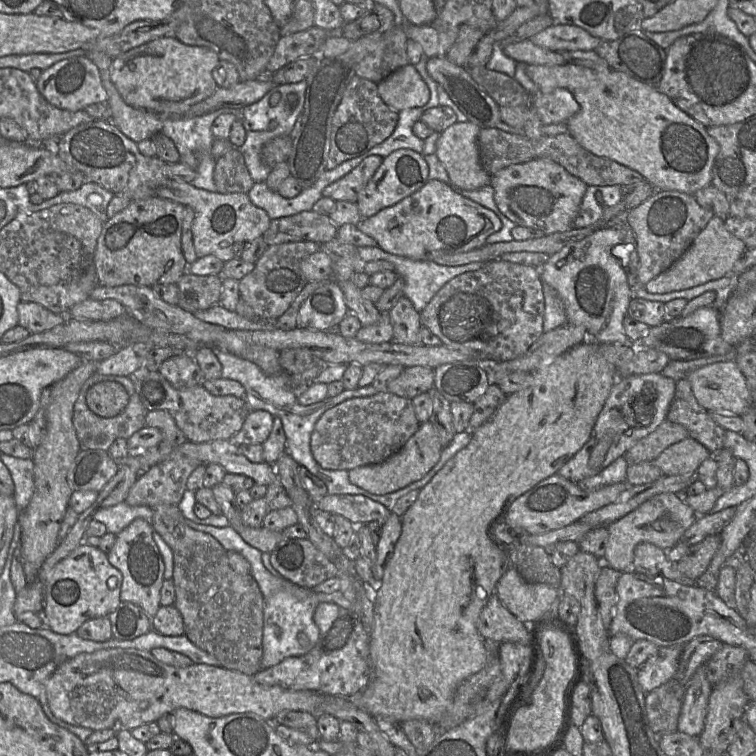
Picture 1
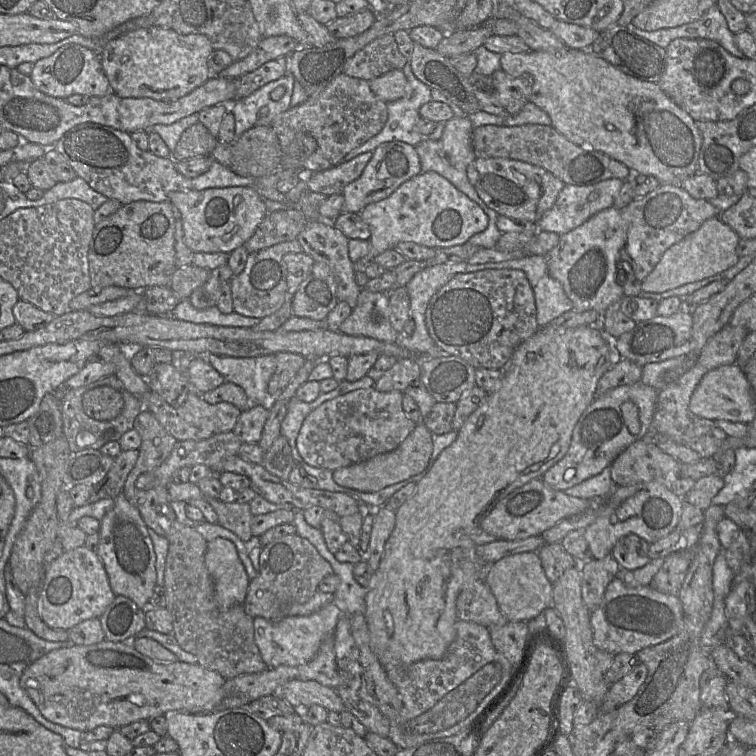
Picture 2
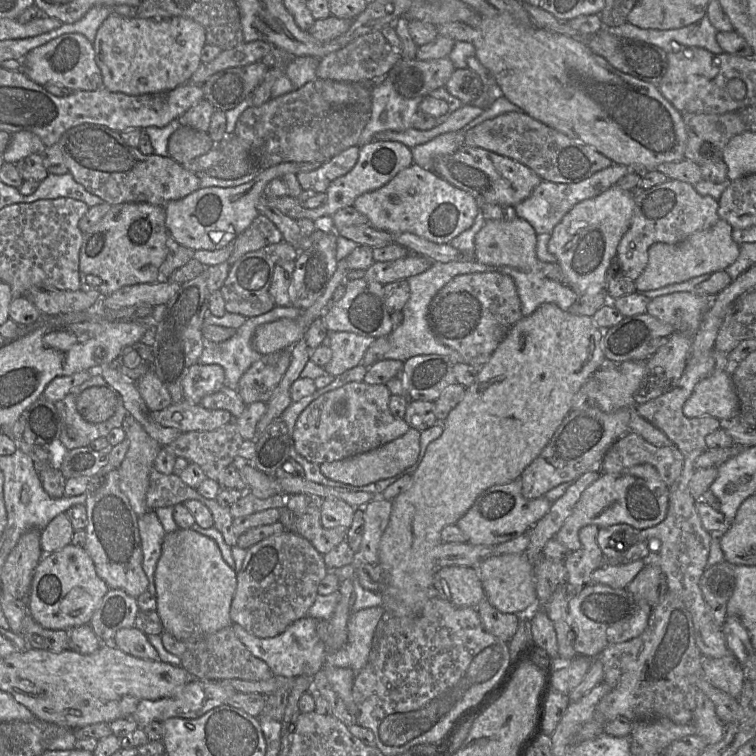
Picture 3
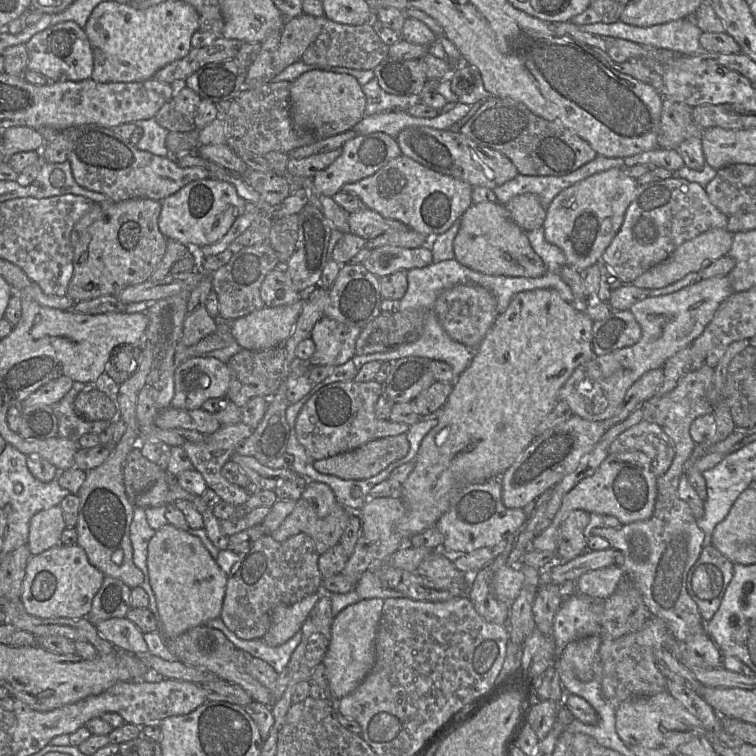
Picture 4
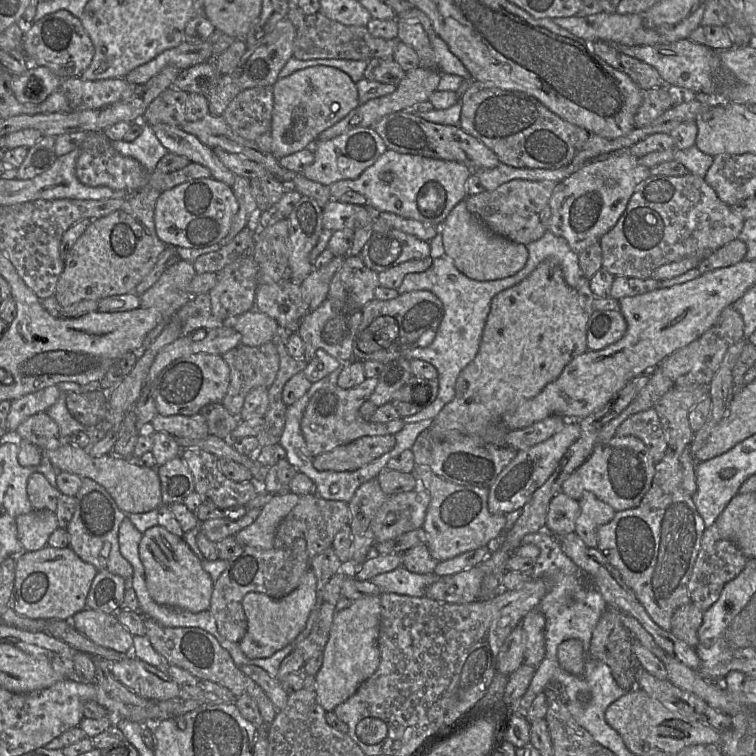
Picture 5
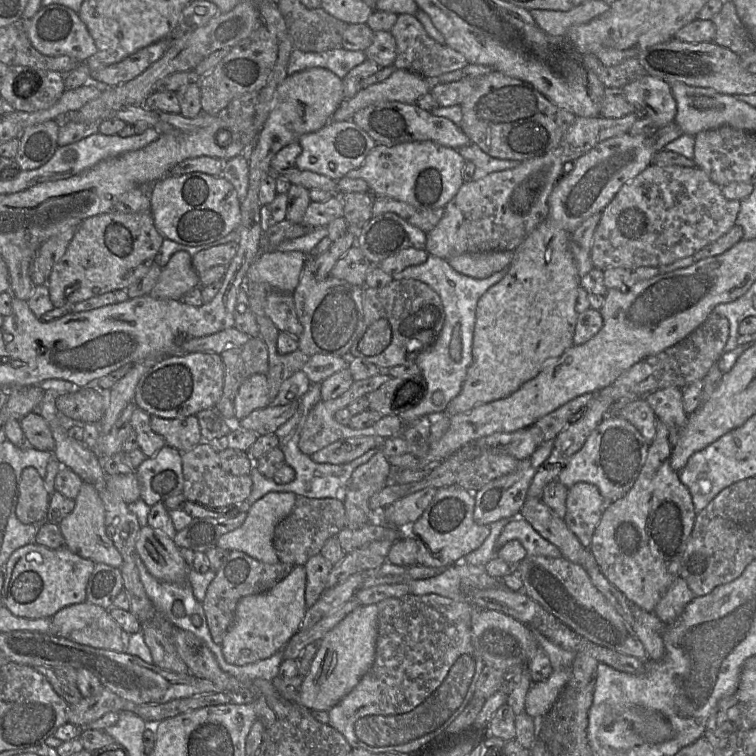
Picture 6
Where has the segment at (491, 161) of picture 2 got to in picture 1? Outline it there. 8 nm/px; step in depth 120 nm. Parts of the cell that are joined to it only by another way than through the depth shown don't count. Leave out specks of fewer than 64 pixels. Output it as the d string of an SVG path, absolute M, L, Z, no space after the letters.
M537 158L503 168L491 175L489 185L494 190L494 201L502 214L519 226L538 229L544 234L575 229L572 228L573 222L579 213L582 198L588 187L582 180L548 158Z

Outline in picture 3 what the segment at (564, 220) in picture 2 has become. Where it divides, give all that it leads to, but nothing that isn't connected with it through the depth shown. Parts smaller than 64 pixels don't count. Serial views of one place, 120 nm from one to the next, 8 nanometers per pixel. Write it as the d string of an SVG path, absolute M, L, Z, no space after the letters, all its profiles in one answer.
M612 163L609 167L597 171L589 178L573 183L558 183L542 180L532 191L530 196L514 206L517 216L525 219L533 227L536 234L551 234L554 227L561 221L564 215L570 211L574 205L582 200L593 198L623 177L628 171L628 167L622 164Z

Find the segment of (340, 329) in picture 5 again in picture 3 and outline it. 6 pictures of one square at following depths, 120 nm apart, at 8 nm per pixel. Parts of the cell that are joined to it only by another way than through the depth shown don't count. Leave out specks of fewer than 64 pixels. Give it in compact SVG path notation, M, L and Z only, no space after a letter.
M327 331L326 344L332 351L331 361L323 367L336 377L361 364L363 356L376 338L364 337L351 332Z

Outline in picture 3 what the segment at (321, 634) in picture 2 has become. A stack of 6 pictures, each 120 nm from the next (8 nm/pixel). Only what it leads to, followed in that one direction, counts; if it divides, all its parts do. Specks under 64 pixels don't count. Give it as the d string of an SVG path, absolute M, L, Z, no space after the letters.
M310 617L301 618L292 623L283 633L269 638L259 638L235 623L230 626L246 648L269 666L274 676L287 678L307 676L313 678L316 673L324 669L327 655L325 643L317 633L319 621L325 620Z

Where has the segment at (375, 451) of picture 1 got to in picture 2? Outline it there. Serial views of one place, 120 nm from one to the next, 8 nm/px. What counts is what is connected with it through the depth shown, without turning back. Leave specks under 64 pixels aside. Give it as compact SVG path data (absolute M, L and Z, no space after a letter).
M358 389L322 403L303 421L296 445L309 465L334 471L391 452L415 429L403 410L403 392Z

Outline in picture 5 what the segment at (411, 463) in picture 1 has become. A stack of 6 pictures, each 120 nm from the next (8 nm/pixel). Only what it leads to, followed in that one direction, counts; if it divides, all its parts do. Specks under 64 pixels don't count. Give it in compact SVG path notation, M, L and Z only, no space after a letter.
M394 435L364 436L321 453L313 458L312 463L319 471L352 472L391 451L395 444Z

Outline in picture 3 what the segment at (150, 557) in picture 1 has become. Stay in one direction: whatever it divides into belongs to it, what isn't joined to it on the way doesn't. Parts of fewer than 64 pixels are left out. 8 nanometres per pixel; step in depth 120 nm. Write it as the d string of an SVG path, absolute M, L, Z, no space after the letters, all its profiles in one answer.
M119 469L110 471L98 489L88 493L84 506L87 513L84 548L93 560L98 576L110 589L123 590L136 599L147 590L148 578L142 568L138 517L120 489Z

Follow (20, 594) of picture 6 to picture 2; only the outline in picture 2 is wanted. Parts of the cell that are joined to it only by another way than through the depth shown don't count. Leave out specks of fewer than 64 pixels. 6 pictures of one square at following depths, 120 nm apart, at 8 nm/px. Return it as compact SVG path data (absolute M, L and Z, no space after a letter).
M81 546L64 551L45 568L38 611L46 625L67 631L82 621L99 618L115 596L97 553Z

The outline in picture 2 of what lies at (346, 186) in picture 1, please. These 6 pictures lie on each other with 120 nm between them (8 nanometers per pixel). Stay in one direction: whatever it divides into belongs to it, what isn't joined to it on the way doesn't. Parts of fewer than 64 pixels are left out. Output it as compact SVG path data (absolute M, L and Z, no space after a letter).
M367 152L349 161L342 161L326 170L306 173L305 181L308 191L324 194L325 196L342 194L349 183L361 176L371 157L372 152Z

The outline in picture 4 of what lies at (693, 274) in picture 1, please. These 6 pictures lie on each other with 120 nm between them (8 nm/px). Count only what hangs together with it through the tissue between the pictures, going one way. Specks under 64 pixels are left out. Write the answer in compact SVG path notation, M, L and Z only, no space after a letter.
M723 228L704 231L682 243L668 258L647 270L631 283L639 288L654 289L670 285L690 272L698 272L713 260L727 255L732 247L733 233Z

